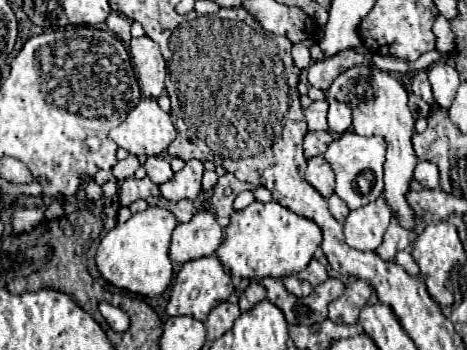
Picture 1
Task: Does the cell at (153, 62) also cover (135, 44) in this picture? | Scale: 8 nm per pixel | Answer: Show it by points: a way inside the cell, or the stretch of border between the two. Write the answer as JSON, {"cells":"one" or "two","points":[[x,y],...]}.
{"cells":"one","points":[[145,53]]}

